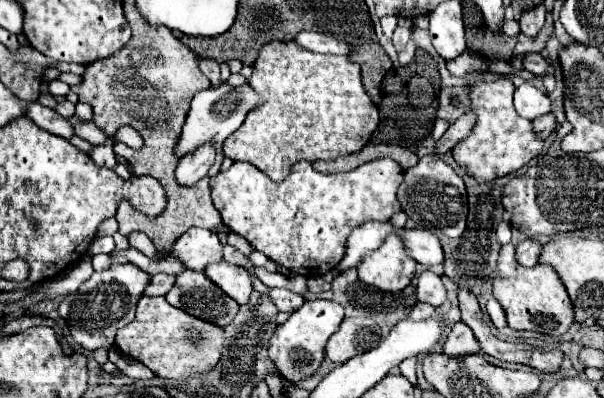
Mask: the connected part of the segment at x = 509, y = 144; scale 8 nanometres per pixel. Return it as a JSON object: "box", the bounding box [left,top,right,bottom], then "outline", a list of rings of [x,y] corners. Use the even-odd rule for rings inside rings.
{"box":[452,71,542,183],"outline":[[[478,71],[468,73],[466,77],[472,87],[470,101],[474,105],[472,111],[478,113],[478,123],[472,133],[452,149],[452,157],[460,167],[466,169],[470,177],[474,177],[478,183],[486,183],[524,167],[542,151],[542,139],[536,137],[532,123],[516,113],[512,105],[514,85],[510,79],[494,79],[486,83],[476,75]]]}

